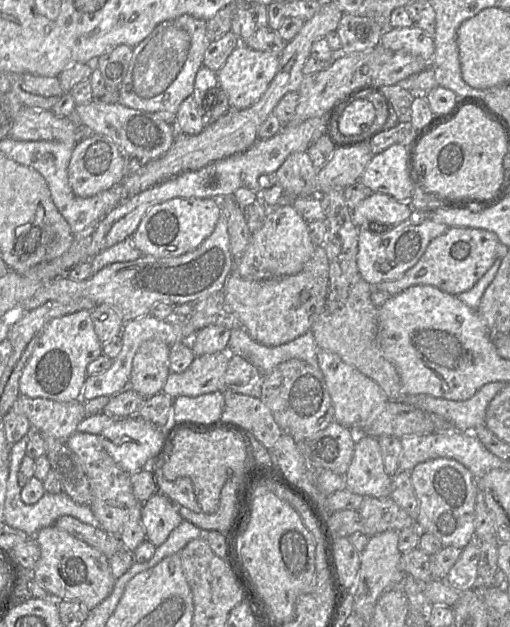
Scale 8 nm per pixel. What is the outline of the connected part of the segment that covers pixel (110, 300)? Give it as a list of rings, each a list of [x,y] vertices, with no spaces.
[[[221,212],[221,217],[213,233],[192,251],[175,257],[141,256],[132,261],[112,263],[95,272],[89,279],[82,281],[73,280],[65,274],[44,282],[31,298],[17,307],[30,311],[48,301],[77,300],[85,297],[91,299],[96,305],[110,305],[119,312],[124,322],[128,322],[149,315],[153,306],[158,302],[168,302],[170,304],[197,303],[214,293],[223,292],[227,279],[233,270],[234,260],[231,252],[227,219]]]

